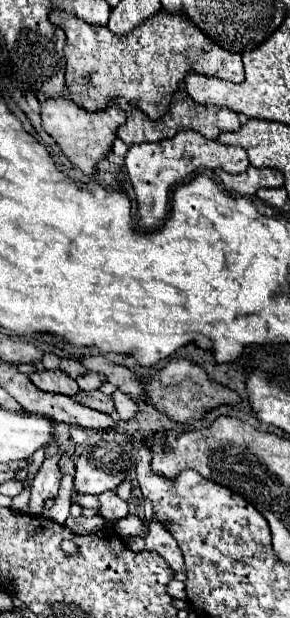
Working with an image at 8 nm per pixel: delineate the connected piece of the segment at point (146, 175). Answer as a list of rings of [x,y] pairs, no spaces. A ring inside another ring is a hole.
[[[181,130],[173,138],[155,144],[133,144],[125,154],[125,168],[129,172],[137,206],[139,206],[139,224],[141,228],[155,228],[167,216],[169,192],[171,188],[193,174],[195,170],[225,170],[229,174],[241,174],[249,168],[247,152],[241,146],[225,146],[219,140],[207,140],[199,132]]]

